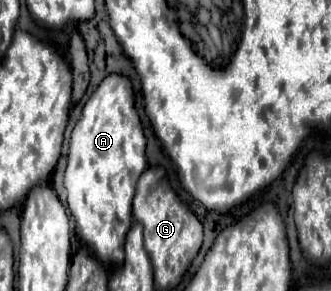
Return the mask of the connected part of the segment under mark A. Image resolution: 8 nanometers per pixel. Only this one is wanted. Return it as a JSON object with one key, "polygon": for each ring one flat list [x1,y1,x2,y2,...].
{"polygon":[[111,73,107,75,89,101,81,111,81,119,77,121,67,155,67,169,65,169,65,189,69,209,77,223,77,235,87,245,99,261,105,261,107,267,117,267,123,263,123,241,131,227,131,199,135,193,135,183,143,169,147,167,145,159,145,135,141,127,141,119,135,109,135,93,133,85,125,75]]}

